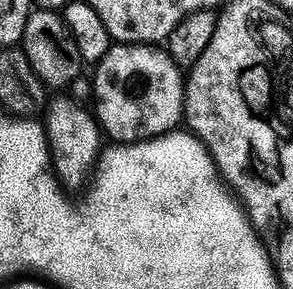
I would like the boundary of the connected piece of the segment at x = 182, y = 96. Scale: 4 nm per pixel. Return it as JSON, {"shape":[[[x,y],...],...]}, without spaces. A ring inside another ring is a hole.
{"shape":[[[127,44],[113,45],[108,55],[95,67],[96,78],[94,113],[102,127],[103,133],[112,137],[116,144],[131,144],[133,142],[146,142],[150,138],[161,138],[163,134],[173,133],[176,126],[181,125],[186,105],[186,78],[181,67],[172,58],[171,54],[155,45],[129,46]]]}

